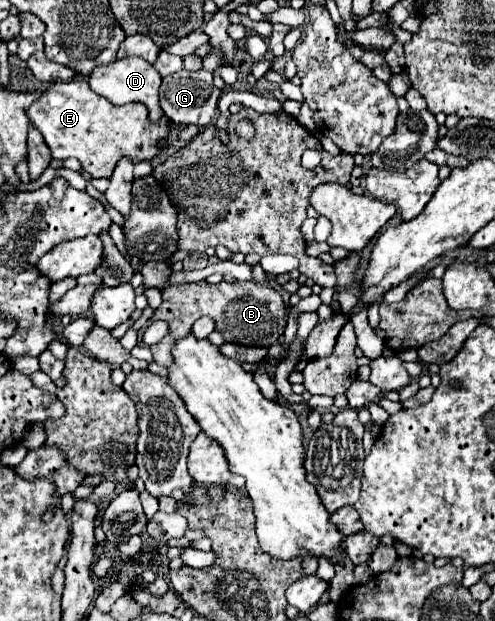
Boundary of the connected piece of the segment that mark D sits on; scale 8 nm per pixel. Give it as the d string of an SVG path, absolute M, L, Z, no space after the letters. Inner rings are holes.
M125 57L117 59L111 65L101 65L93 69L89 75L89 85L95 93L101 93L103 97L111 101L113 105L124 105L131 102L143 103L149 109L149 119L157 123L165 113L159 103L159 87L161 87L161 75L155 71L151 63L147 63L141 57Z

